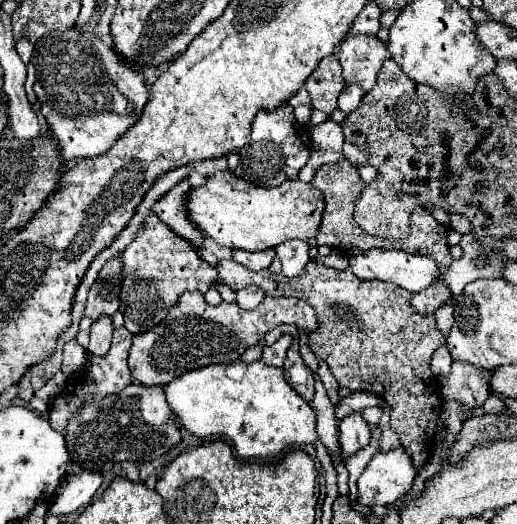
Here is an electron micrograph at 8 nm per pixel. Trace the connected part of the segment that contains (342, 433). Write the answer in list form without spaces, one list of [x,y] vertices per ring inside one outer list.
[[[351,413],[339,421],[339,443],[341,443],[341,457],[349,457],[355,451],[363,449],[371,439],[371,429],[361,413]]]

